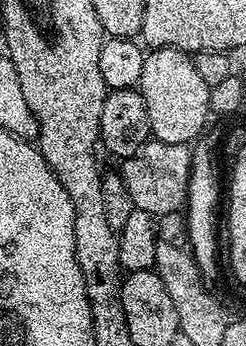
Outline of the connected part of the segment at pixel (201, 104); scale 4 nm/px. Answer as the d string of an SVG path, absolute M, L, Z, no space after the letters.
M155 48L146 55L143 62L143 74L139 90L143 94L143 102L147 102L147 118L149 130L154 140L192 145L206 131L205 123L211 119L209 111L209 87L203 82L199 70L195 70L193 56L188 52L180 52L178 48Z

